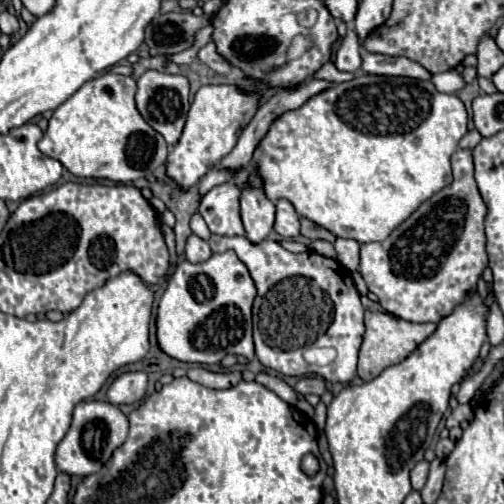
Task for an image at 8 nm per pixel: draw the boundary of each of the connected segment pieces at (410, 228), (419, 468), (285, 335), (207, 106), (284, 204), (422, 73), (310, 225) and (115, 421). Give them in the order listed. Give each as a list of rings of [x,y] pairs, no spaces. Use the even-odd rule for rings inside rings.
[[[459,149],[451,157],[453,165],[453,183],[431,199],[427,199],[409,219],[405,219],[387,239],[377,243],[361,245],[361,263],[359,271],[367,281],[369,291],[373,291],[379,299],[379,305],[393,313],[399,319],[413,323],[439,323],[445,315],[449,315],[461,301],[465,301],[467,293],[475,289],[477,279],[487,267],[485,253],[485,203],[473,179],[473,157],[471,149]]]
[[[419,461],[413,469],[411,469],[411,485],[413,489],[421,489],[427,481],[427,475],[429,475],[429,463],[427,461]]]
[[[211,235],[209,245],[213,253],[223,253],[229,249],[235,251],[237,257],[251,271],[257,287],[257,297],[253,305],[255,353],[265,367],[293,377],[319,375],[325,381],[333,383],[349,383],[355,377],[357,353],[361,347],[365,325],[363,305],[359,301],[359,293],[349,269],[345,269],[339,261],[323,257],[315,251],[289,253],[271,239],[251,243],[247,237]],[[313,343],[335,347],[337,359],[325,367],[305,363],[303,347],[309,347]]]
[[[205,85],[195,93],[181,139],[171,147],[167,157],[167,177],[187,191],[211,167],[215,167],[237,143],[241,131],[257,111],[257,95],[245,95],[233,85]]]
[[[279,199],[275,205],[277,205],[277,217],[275,217],[273,229],[285,239],[297,237],[299,235],[299,215],[295,207],[287,199]]]
[[[363,51],[363,71],[373,75],[401,75],[401,77],[413,77],[413,79],[431,79],[431,73],[421,67],[419,63],[407,59],[407,57],[389,57],[379,53]]]
[[[301,217],[301,235],[307,237],[307,239],[311,239],[311,241],[315,241],[315,239],[323,239],[323,241],[333,243],[333,241],[337,239],[333,233],[329,233],[327,229],[315,225],[313,221],[309,221],[309,219],[305,219],[305,217]]]
[[[81,401],[75,405],[73,421],[67,435],[57,445],[55,463],[59,471],[69,475],[91,475],[101,471],[101,467],[109,461],[113,451],[125,441],[129,431],[129,421],[121,413],[121,409],[107,401]]]

